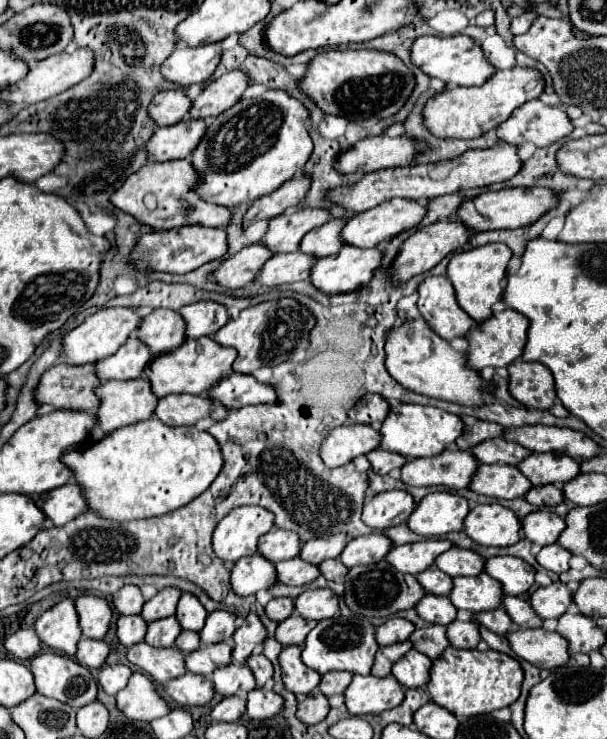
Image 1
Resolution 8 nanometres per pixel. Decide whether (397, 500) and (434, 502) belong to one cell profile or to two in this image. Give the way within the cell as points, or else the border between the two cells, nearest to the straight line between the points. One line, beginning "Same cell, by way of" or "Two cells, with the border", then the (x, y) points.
Two cells, with the border (406, 524), (407, 519), (409, 519), (411, 513), (413, 513), (413, 509), (416, 507), (416, 504)

